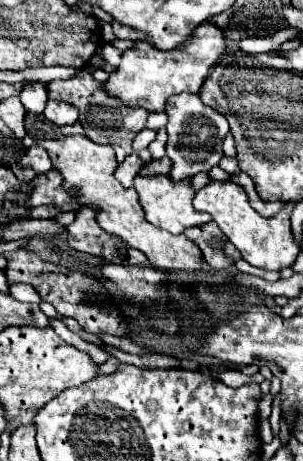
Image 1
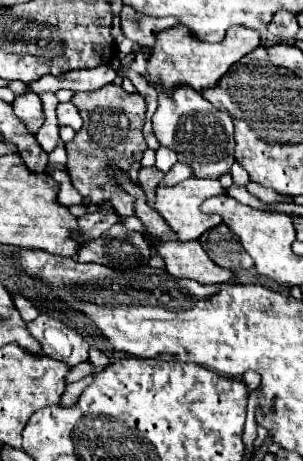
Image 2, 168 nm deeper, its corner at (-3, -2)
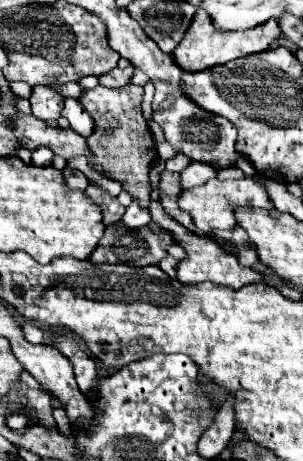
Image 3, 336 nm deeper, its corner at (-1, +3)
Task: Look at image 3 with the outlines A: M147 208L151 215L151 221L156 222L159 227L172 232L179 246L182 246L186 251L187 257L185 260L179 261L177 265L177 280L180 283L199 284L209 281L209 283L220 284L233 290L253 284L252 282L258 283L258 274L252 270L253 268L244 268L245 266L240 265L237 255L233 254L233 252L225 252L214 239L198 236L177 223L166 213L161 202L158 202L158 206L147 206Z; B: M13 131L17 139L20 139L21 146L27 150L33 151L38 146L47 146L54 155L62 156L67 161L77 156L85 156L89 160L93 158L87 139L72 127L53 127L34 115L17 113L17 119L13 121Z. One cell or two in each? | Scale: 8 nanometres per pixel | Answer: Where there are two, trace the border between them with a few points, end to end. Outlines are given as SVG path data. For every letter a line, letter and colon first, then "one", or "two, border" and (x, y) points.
A: one
B: one

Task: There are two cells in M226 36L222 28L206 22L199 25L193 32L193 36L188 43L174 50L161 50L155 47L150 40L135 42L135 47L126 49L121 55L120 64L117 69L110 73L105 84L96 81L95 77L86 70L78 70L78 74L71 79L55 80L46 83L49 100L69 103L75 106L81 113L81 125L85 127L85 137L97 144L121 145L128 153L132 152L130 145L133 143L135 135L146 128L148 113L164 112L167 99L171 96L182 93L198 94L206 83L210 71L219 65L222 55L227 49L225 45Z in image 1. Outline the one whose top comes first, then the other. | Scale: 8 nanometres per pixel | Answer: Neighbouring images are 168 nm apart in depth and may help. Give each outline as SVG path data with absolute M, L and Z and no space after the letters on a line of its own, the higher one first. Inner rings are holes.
M210 22L199 25L191 40L178 49L161 50L148 39L136 41L135 47L122 53L120 64L110 73L104 90L126 105L143 107L148 113L164 112L167 99L171 96L201 92L210 71L219 65L220 58L227 49L225 41L222 28Z
M78 70L78 74L71 79L55 80L50 83L46 83L49 100L56 100L59 102L69 103L75 106L76 110L81 113L81 125L85 127L85 137L88 137L90 141L97 144L104 145L121 145L127 150L128 153L132 152L130 145L133 143L135 135L139 131L143 131L146 128L146 122L148 119L148 112L143 107L133 107L121 102L121 99L116 98L114 95L109 95L104 90L104 84L96 81L95 77L86 70Z

